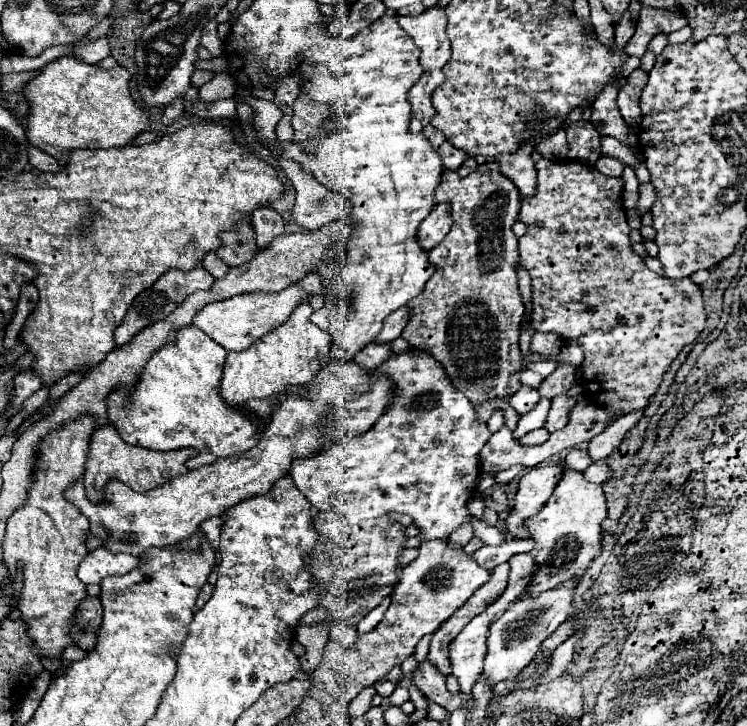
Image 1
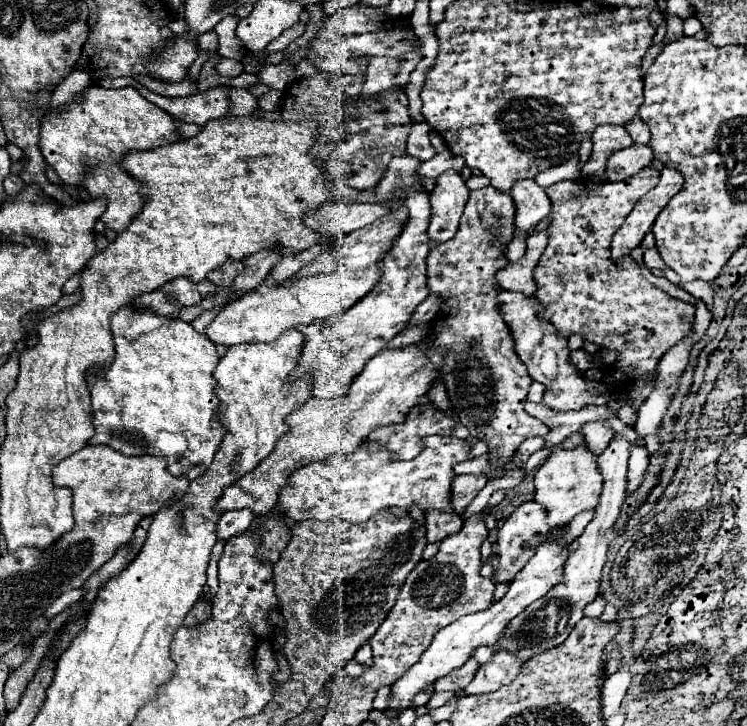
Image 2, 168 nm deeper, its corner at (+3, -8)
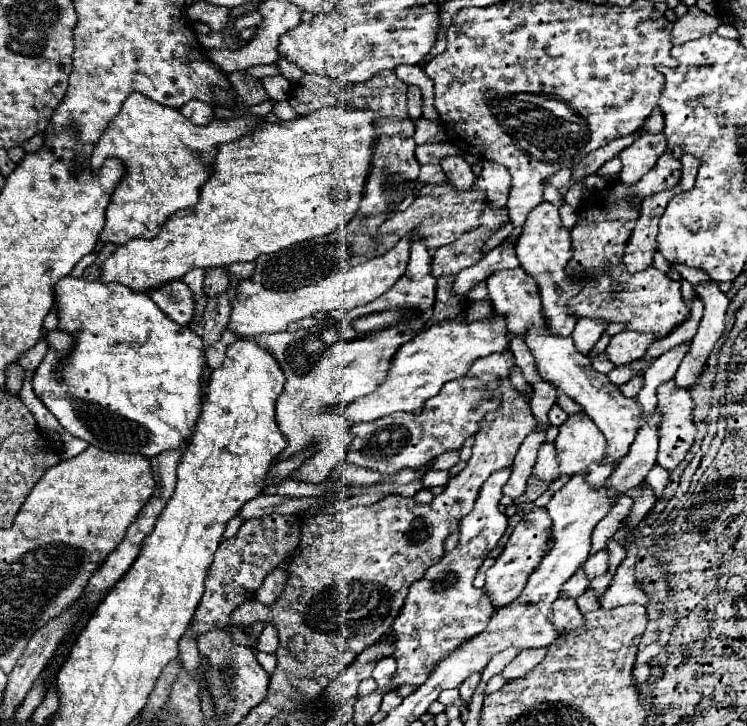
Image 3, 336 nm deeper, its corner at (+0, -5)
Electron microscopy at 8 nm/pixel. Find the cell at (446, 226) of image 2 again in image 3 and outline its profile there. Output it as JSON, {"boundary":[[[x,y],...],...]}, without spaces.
{"boundary":[[[446,156],[442,158],[440,166],[444,168],[448,182],[454,182],[454,186],[458,186],[458,190],[466,190],[466,186],[474,184],[474,174],[470,164],[462,158],[462,156]]]}

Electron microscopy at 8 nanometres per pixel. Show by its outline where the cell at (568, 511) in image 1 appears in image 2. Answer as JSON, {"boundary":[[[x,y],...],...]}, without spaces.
{"boundary":[[[585,445],[569,451],[559,449],[559,453],[551,453],[551,457],[535,473],[535,501],[547,509],[549,527],[559,529],[559,525],[567,525],[581,511],[597,507],[601,483],[603,479],[599,477],[595,455],[591,455]]]}

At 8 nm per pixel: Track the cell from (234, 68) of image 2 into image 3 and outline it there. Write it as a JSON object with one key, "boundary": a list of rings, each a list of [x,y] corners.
{"boundary":[[[276,63],[269,65],[262,64],[253,66],[251,68],[248,68],[246,70],[246,73],[259,79],[262,79],[263,77],[266,76],[276,76],[280,74]]]}

